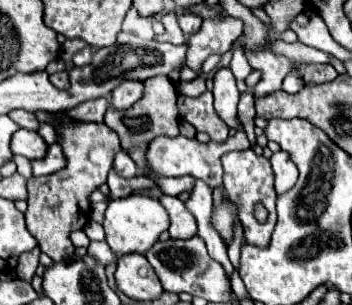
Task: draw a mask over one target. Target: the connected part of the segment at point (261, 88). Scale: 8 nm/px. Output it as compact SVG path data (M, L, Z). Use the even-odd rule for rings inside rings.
M262 50L258 54L250 54L246 52L246 58L250 62L250 66L254 70L262 72L262 80L256 84L254 88L254 96L266 96L268 92L276 92L280 90L280 84L284 80L284 76L288 74L288 70L294 66L290 60L282 58L282 56L274 56L268 50Z

